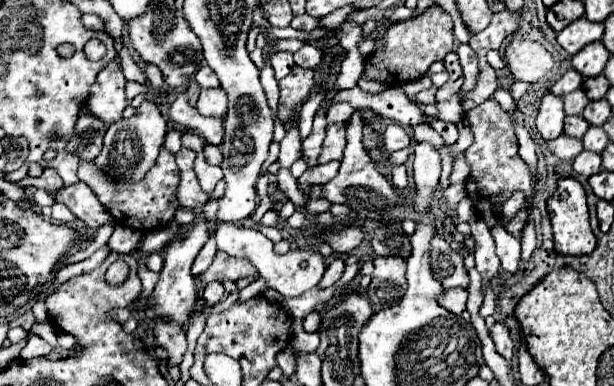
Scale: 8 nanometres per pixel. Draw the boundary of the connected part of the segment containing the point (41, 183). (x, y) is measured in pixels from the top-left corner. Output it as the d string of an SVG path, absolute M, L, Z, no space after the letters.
M44 170L42 172L42 176L38 176L38 178L24 178L22 182L20 182L22 186L36 186L36 188L44 188L44 190L48 190L50 194L54 194L54 192L58 192L60 188L62 188L62 178L58 176L58 172L54 172L54 170Z

